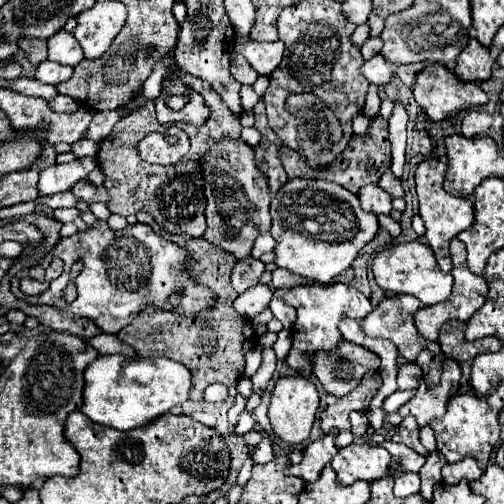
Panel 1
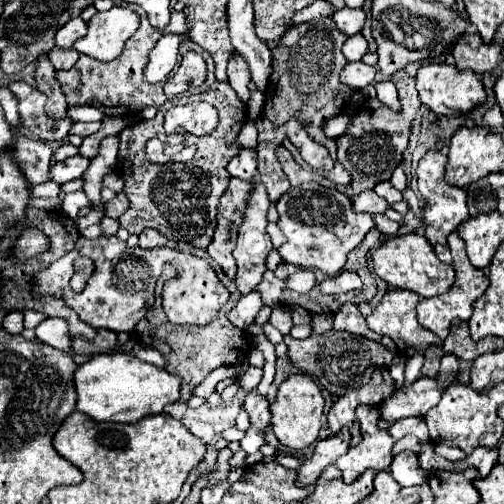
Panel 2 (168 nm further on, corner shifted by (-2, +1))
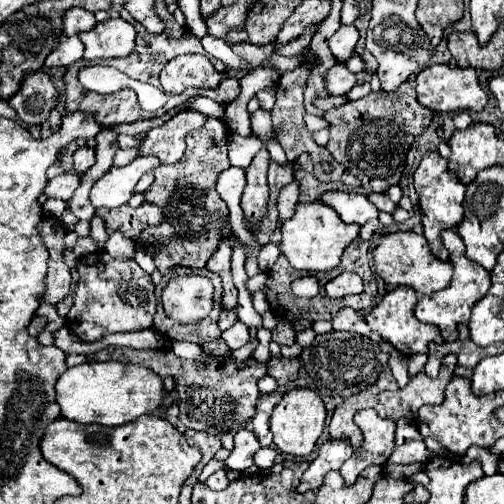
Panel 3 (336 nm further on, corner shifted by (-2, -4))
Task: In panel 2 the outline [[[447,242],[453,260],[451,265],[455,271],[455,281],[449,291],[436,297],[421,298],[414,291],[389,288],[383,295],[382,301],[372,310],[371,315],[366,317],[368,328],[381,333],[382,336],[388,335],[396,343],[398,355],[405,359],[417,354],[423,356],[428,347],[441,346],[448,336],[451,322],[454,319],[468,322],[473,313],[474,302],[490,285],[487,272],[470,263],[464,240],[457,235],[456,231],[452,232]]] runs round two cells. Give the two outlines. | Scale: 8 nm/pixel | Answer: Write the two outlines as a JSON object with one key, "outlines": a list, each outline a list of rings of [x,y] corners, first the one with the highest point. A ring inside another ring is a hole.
{"outlines":[[[[452,232],[448,237],[448,245],[450,248],[455,271],[455,281],[450,287],[449,291],[442,293],[436,297],[421,298],[417,305],[417,321],[428,331],[437,335],[441,340],[448,336],[451,322],[454,319],[461,319],[462,322],[468,322],[473,313],[473,306],[476,299],[480,298],[488,289],[490,280],[487,277],[487,272],[483,269],[478,269],[470,263],[468,255],[466,254],[466,247],[464,240],[457,235],[457,232]]],[[[389,288],[386,294],[383,295],[382,301],[376,305],[375,309],[369,317],[366,317],[368,328],[376,333],[381,333],[392,339],[396,343],[397,353],[400,357],[408,358],[412,355],[424,355],[428,347],[441,346],[443,340],[437,335],[424,329],[417,321],[417,305],[421,297],[414,291]]]]}

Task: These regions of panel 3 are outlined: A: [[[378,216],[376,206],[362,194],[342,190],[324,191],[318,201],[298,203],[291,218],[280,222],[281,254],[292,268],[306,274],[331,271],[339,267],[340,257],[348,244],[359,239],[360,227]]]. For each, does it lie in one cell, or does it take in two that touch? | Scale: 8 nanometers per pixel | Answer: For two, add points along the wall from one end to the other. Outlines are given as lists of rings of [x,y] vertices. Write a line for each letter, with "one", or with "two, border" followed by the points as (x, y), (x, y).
A: two, border (318, 201), (327, 204), (345, 222), (357, 223), (360, 226)

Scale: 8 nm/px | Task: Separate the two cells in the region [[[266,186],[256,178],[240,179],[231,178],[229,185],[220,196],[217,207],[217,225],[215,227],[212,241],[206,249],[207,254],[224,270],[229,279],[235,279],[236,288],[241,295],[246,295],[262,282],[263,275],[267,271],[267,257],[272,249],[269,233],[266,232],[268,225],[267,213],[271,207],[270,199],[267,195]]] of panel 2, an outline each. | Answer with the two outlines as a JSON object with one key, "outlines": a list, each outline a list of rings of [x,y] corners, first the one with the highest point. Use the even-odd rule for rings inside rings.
{"outlines":[[[[231,178],[227,189],[219,199],[217,225],[206,251],[224,270],[229,279],[235,279],[237,273],[233,252],[237,245],[237,237],[248,205],[248,198],[252,195],[253,186],[257,182],[256,178]]],[[[257,182],[253,186],[252,195],[248,198],[248,205],[241,223],[237,245],[233,252],[233,257],[237,266],[235,276],[236,288],[241,295],[246,295],[250,291],[255,290],[255,287],[262,282],[263,275],[267,271],[267,257],[272,249],[272,243],[269,233],[266,232],[268,225],[267,213],[271,207],[270,199],[267,195],[266,186],[261,182]]]]}

